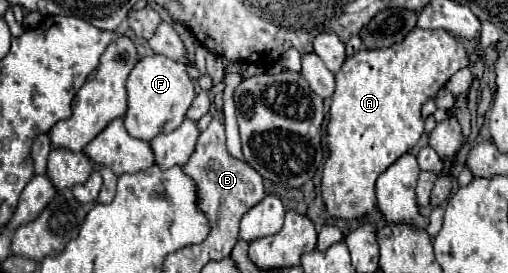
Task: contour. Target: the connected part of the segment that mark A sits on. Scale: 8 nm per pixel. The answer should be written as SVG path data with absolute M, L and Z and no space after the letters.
M412 29L402 43L394 43L386 49L360 49L348 57L342 69L336 73L336 91L330 101L330 123L328 123L328 147L330 157L324 163L322 175L322 199L326 211L332 217L346 221L362 219L374 209L376 203L376 179L382 175L396 159L412 151L424 133L420 109L422 105L436 97L446 81L460 69L468 67L470 59L462 43L444 29Z

